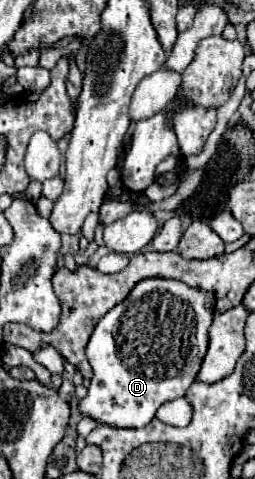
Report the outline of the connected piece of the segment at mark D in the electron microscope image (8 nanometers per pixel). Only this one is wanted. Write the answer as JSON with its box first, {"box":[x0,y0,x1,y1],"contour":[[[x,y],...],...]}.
{"box":[78,278,212,428],"contour":[[[148,278],[138,282],[130,296],[116,304],[96,324],[86,344],[86,356],[94,376],[90,380],[86,398],[78,400],[78,410],[84,416],[90,416],[92,420],[112,428],[144,428],[164,402],[182,398],[188,386],[196,380],[208,350],[208,326],[212,324],[212,318],[212,296],[204,294],[204,290],[162,278]]]}

